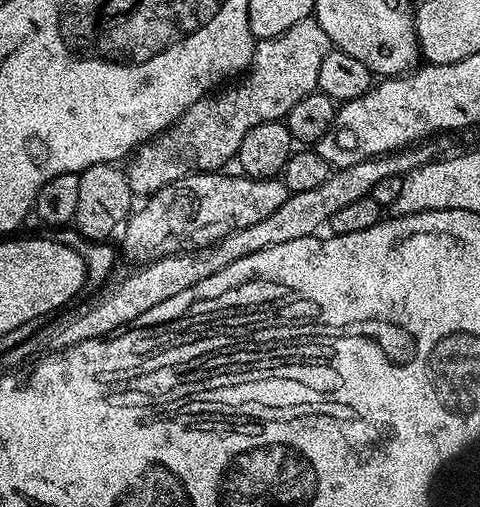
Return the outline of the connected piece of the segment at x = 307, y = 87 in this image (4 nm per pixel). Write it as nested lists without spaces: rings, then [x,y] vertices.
[[[315,17],[290,25],[290,29],[278,37],[259,40],[243,78],[205,95],[190,105],[173,127],[167,127],[161,135],[153,135],[132,152],[126,163],[132,192],[151,197],[166,185],[188,175],[216,173],[223,168],[220,167],[223,163],[233,162],[236,150],[242,145],[242,137],[246,137],[254,125],[283,120],[302,97],[317,90],[318,68],[329,49],[326,33]]]

